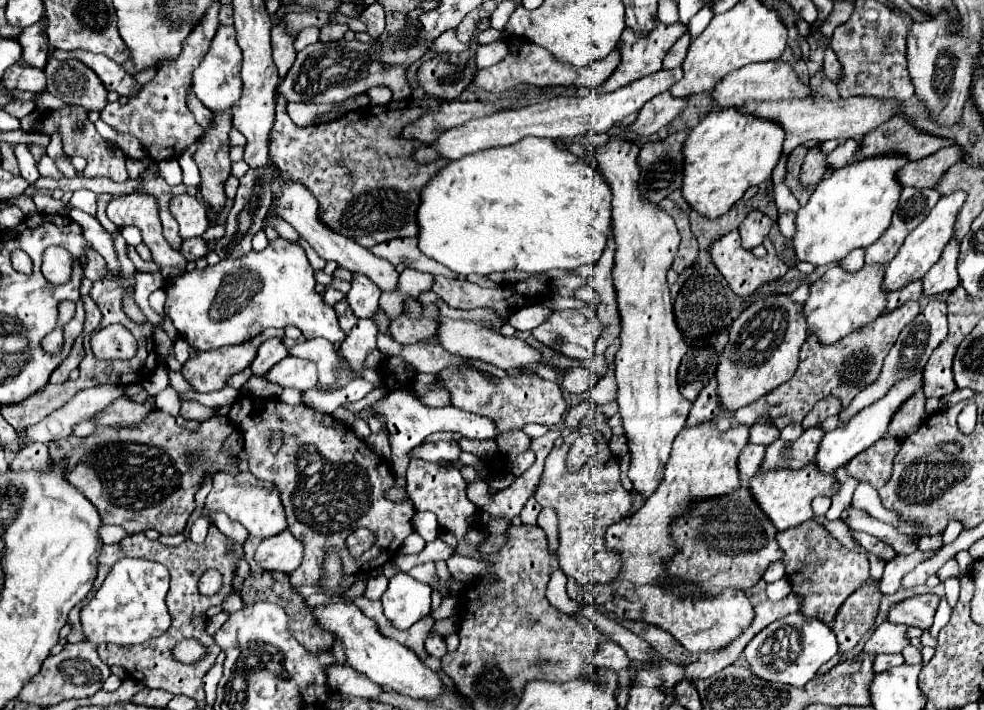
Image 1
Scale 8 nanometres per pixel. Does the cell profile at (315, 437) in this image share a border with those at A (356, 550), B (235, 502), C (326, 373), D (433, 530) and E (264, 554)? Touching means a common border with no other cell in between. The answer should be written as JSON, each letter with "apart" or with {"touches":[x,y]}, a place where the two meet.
{"A":{"touches":[366,550]},"B":{"touches":[283,505]},"C":"apart","D":{"touches":[411,522]},"E":{"touches":[303,546]}}

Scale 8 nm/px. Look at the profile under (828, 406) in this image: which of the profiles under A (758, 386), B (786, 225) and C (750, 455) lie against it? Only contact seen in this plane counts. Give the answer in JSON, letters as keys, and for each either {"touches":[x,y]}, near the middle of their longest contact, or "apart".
{"A":"apart","B":"apart","C":"apart"}

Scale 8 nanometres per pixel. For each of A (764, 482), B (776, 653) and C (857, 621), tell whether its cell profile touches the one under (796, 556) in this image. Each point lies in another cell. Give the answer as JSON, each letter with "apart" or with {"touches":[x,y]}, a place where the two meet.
{"A":{"touches":[795,525]},"B":{"touches":[815,618]},"C":{"touches":[845,601]}}

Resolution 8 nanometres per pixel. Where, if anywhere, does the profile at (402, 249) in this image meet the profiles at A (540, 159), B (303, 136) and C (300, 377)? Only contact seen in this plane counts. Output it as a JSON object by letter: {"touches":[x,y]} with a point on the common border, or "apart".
{"A":{"touches":[426,254]},"B":{"touches":[393,238]},"C":"apart"}

